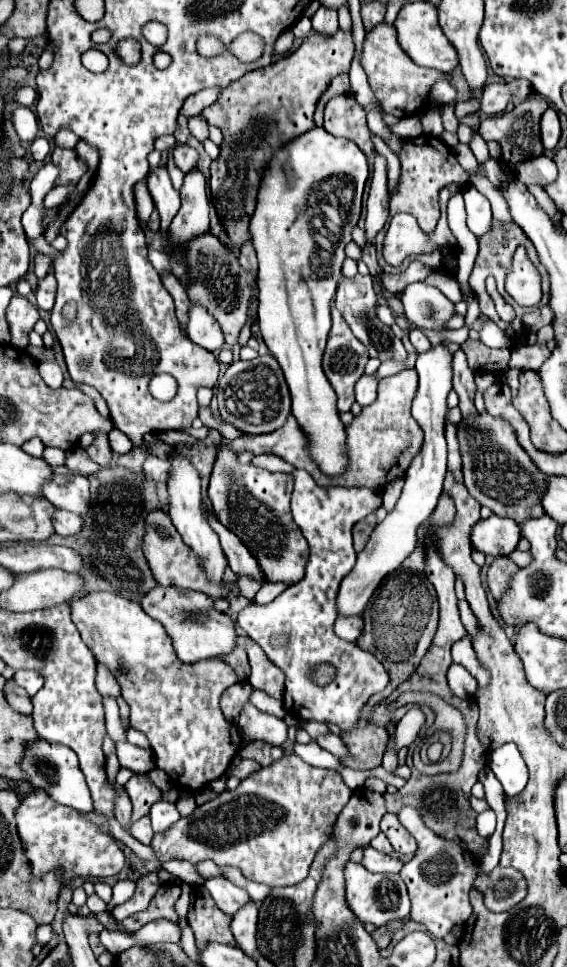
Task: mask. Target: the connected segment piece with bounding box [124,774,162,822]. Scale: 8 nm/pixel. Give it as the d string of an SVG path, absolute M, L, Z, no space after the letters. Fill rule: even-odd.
M144 774L132 776L124 788L132 800L132 822L146 816L150 806L156 802L156 796L162 796L162 792Z

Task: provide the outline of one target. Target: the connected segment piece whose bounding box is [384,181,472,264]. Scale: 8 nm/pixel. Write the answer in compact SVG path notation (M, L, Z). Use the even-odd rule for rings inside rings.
M470 181L465 183L453 183L440 192L440 206L442 216L438 220L438 226L432 234L426 235L419 228L416 219L407 213L398 213L390 220L390 228L386 232L384 240L384 260L388 264L400 262L411 255L430 254L438 248L448 248L456 244L456 238L452 236L448 222L446 222L446 204L460 189L471 186Z

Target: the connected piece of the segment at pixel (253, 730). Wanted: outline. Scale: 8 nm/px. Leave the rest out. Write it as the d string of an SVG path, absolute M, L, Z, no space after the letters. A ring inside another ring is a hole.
M246 704L240 714L240 734L246 742L268 742L274 746L282 746L288 738L286 722L274 716L268 716L256 710L252 704Z

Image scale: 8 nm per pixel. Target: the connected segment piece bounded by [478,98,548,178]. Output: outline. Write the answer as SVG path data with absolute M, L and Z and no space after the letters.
M524 100L520 102L518 106L514 106L510 112L504 112L504 114L498 114L498 116L490 116L490 118L484 118L478 126L478 134L490 142L490 140L496 140L502 148L502 156L500 156L500 166L504 166L506 170L510 170L508 174L512 174L512 178L516 176L516 166L524 160L530 160L530 158L536 158L536 156L542 156L544 154L544 146L540 142L540 118L544 114L544 110L548 108L548 104L544 100Z

